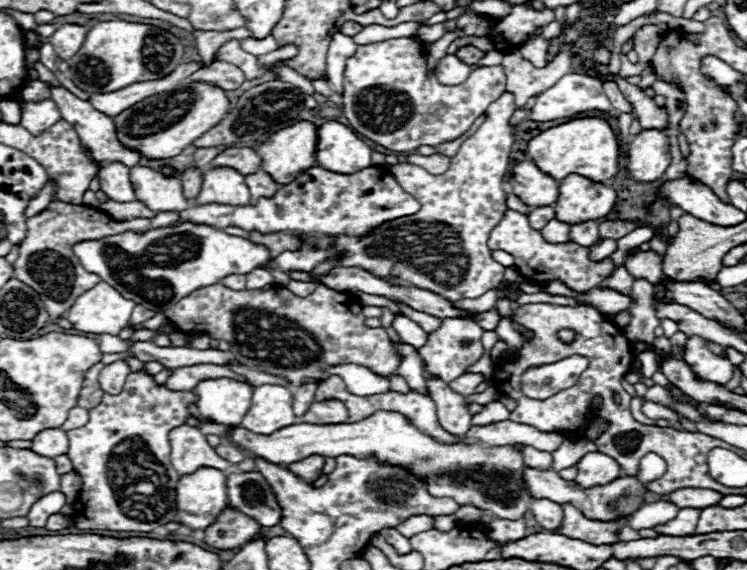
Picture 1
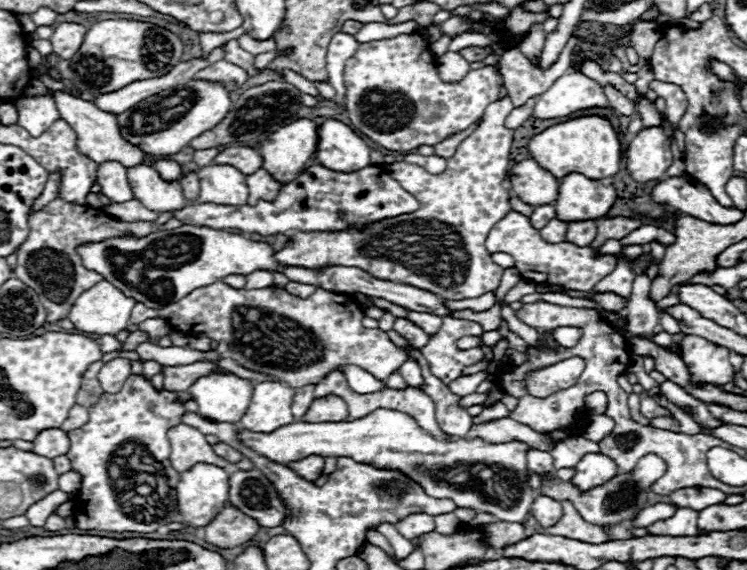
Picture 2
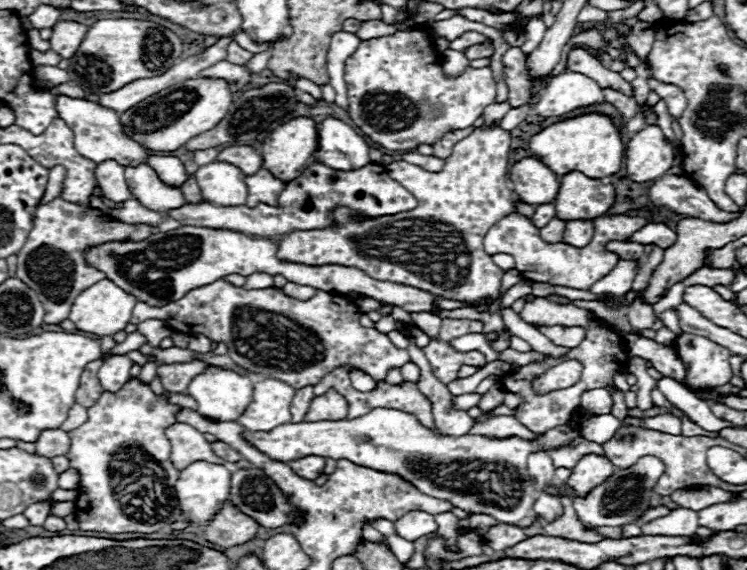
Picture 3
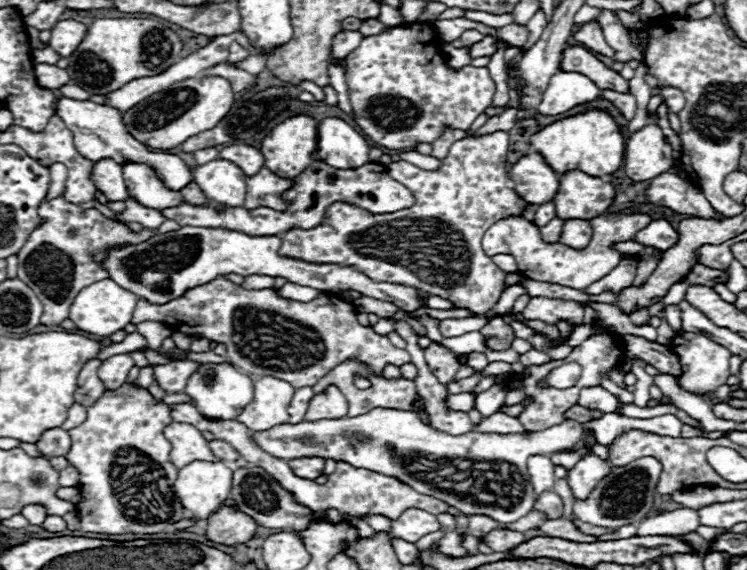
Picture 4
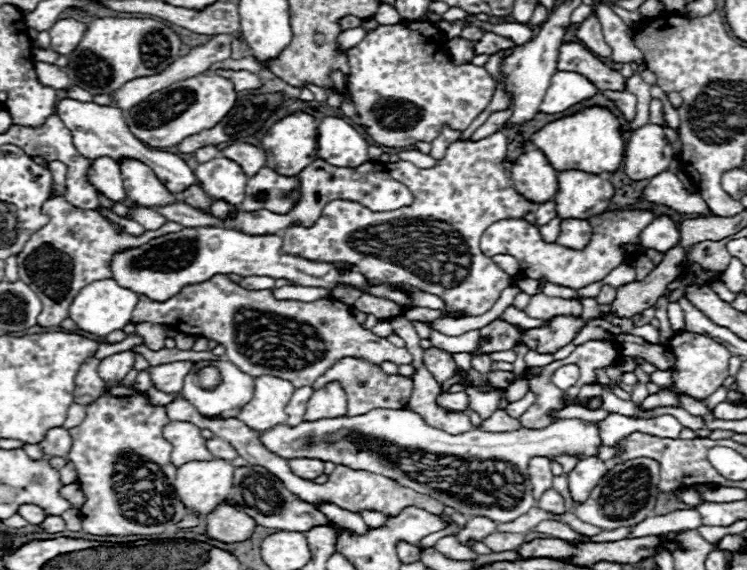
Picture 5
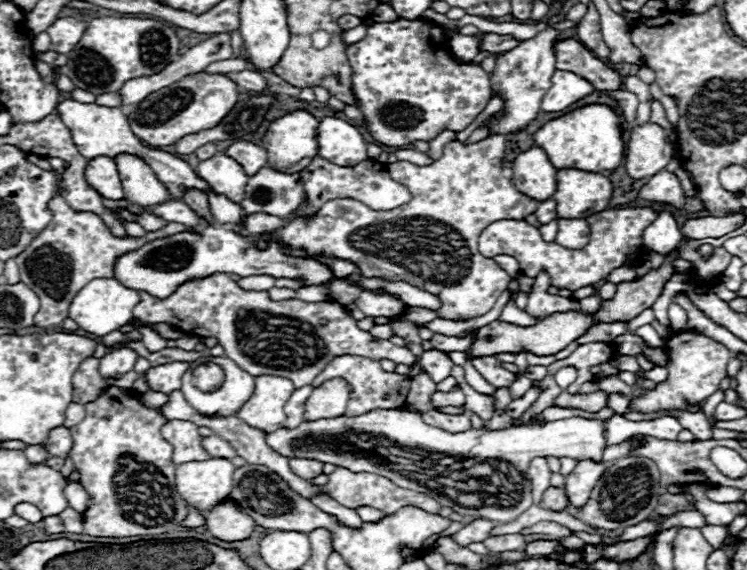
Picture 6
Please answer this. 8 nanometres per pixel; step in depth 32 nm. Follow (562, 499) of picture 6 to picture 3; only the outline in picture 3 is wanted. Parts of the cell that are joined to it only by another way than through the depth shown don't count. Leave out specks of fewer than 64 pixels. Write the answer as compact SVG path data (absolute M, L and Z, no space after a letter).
M540 492L540 496L536 498L532 510L540 516L540 520L546 524L546 522L552 522L556 518L560 518L562 514L562 504L560 504L560 498L558 496L552 496L548 492Z

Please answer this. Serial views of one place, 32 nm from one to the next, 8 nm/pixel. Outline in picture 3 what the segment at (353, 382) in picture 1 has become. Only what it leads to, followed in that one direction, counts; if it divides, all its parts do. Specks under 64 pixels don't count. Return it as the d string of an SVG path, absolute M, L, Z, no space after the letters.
M352 370L352 374L350 374L350 380L352 380L352 386L356 388L356 390L360 390L360 392L368 392L368 390L374 390L374 386L376 386L376 382L368 376L368 374L364 374L364 372L360 372L360 370Z

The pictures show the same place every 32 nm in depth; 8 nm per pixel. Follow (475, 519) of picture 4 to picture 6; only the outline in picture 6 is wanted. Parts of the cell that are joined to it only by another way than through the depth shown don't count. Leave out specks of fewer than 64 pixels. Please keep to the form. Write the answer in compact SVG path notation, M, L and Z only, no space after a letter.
M474 520L472 524L468 524L466 528L458 530L456 534L450 534L452 540L456 540L460 546L468 546L472 542L484 542L488 538L488 532L494 528L494 524L490 520Z

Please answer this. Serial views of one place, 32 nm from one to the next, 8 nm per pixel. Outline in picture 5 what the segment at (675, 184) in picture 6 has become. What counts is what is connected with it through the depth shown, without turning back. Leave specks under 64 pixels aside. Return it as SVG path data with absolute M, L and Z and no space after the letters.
M664 172L664 174L656 174L656 178L652 178L648 182L648 186L642 190L642 198L656 202L656 204L666 204L682 214L702 214L702 216L710 216L710 210L706 206L706 202L702 200L702 196L698 192L690 194L680 178L672 172Z

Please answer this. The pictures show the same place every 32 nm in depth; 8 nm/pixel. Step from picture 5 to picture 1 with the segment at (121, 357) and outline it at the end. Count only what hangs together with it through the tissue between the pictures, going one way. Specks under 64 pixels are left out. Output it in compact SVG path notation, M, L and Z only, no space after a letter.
M116 360L112 364L106 364L100 370L100 388L106 394L118 394L126 382L126 376L130 374L130 366L126 364L126 360Z

